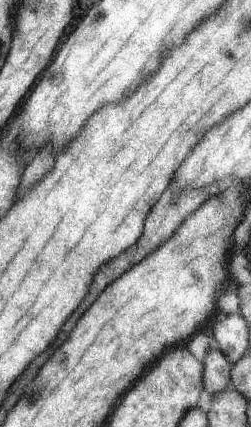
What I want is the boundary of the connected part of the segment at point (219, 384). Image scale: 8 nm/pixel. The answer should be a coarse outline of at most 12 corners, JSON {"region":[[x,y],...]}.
{"region":[[218,349],[203,365],[203,385],[216,397],[229,388],[233,366]]}

